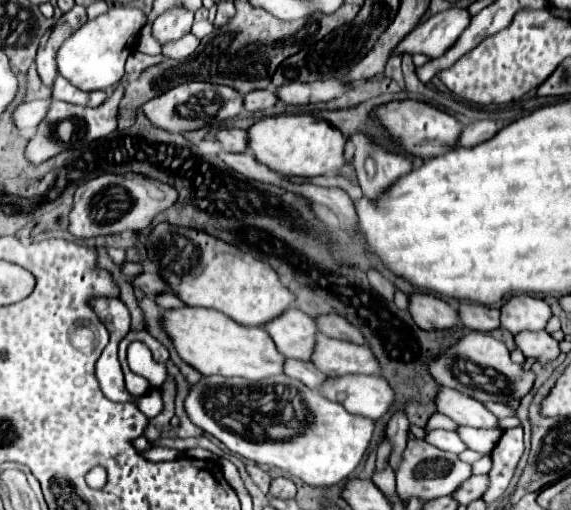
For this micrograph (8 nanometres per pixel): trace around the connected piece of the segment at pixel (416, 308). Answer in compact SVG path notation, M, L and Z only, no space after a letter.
M411 294L409 296L409 312L423 330L451 328L457 324L457 310L451 308L445 300L435 294Z

